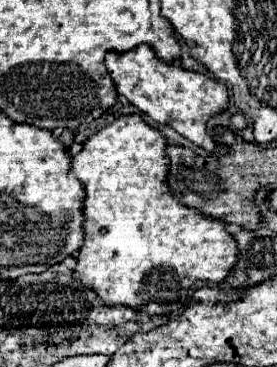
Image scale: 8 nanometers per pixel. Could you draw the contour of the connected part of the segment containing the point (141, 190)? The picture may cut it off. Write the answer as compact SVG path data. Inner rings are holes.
M124 114L100 132L82 142L82 150L70 156L70 174L84 184L84 240L78 250L74 280L94 288L98 298L108 306L128 306L148 316L180 312L188 300L190 288L202 280L220 282L228 276L236 252L236 240L226 232L220 220L206 218L194 208L182 206L166 186L168 160L164 154L166 140L160 130L148 126L138 114ZM100 228L106 228L102 234Z

